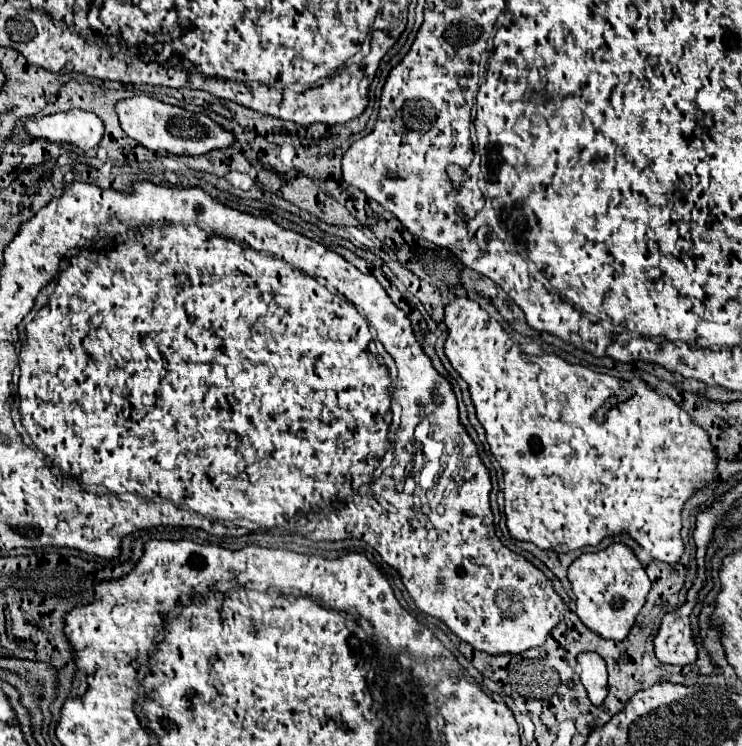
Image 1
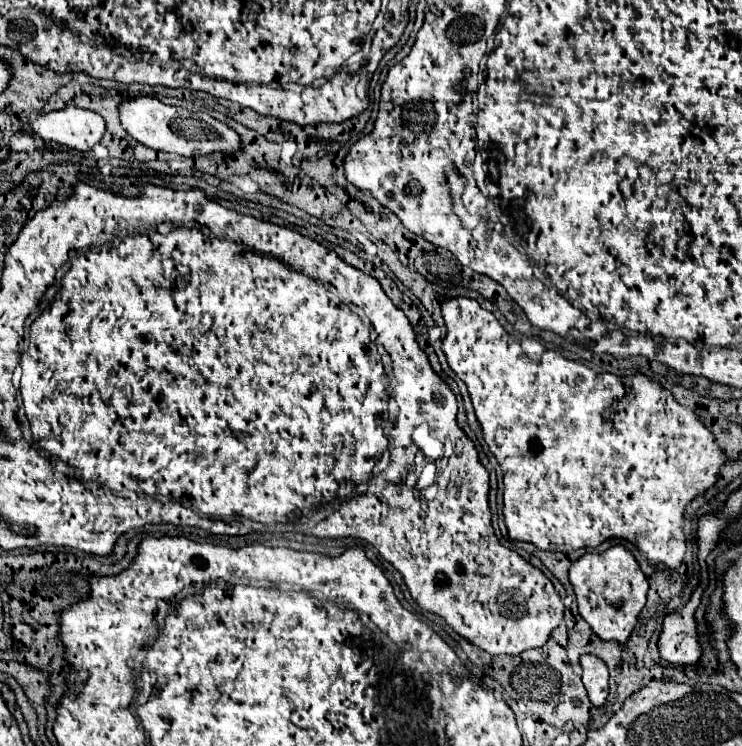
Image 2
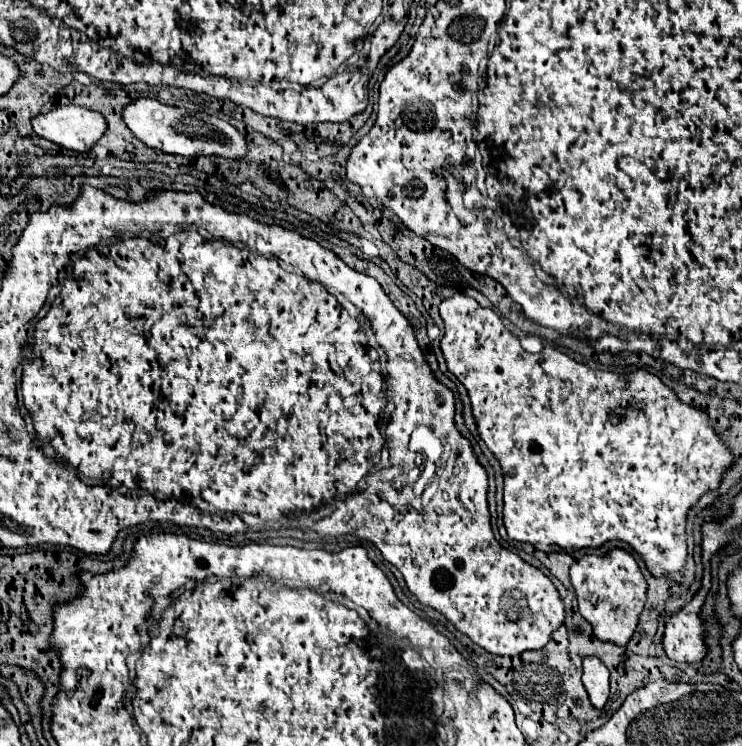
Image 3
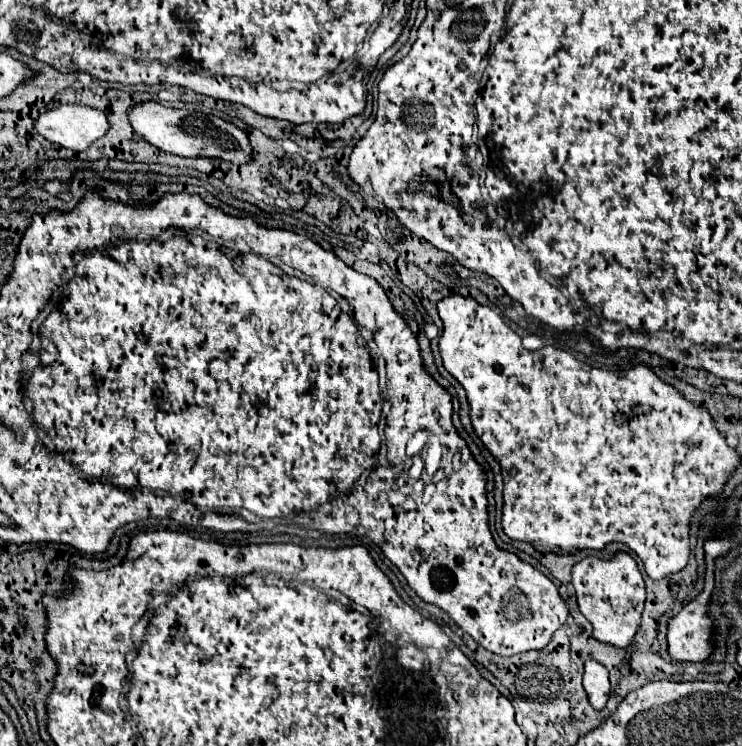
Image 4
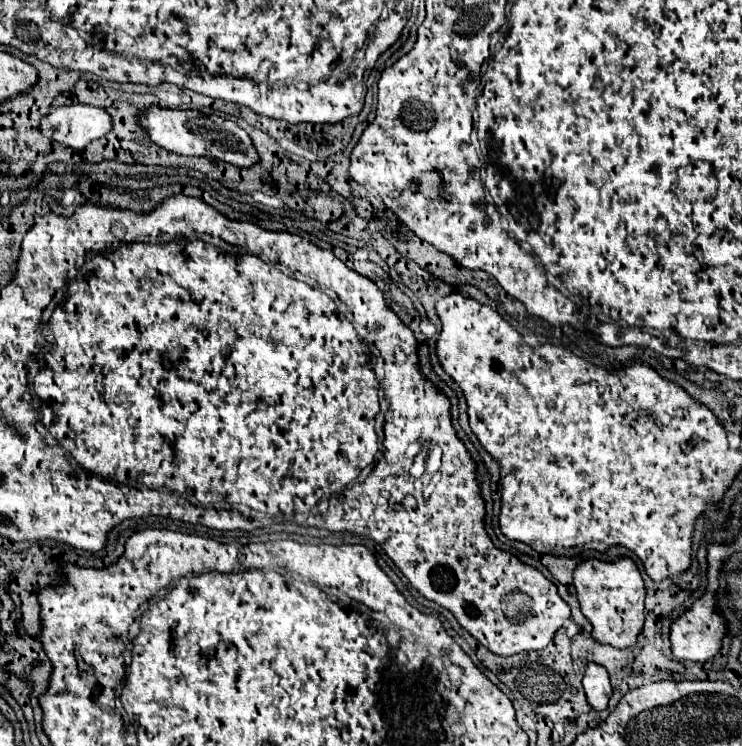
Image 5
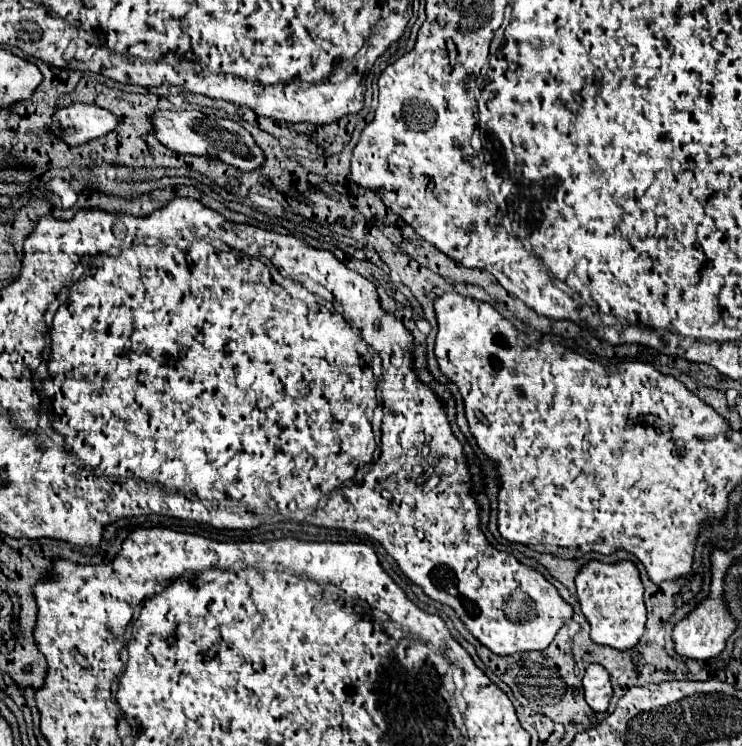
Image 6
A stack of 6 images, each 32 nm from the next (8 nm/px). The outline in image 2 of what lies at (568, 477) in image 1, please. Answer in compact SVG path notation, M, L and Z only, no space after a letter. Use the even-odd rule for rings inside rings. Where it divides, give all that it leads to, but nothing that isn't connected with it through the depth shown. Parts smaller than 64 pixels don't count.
M458 296L458 298L444 302L442 316L446 322L446 338L442 340L442 350L448 358L450 368L458 374L458 378L462 378L466 382L474 410L476 410L476 418L484 432L484 440L504 472L504 520L506 520L508 536L512 540L532 542L532 544L536 544L536 548L550 550L550 552L568 552L568 550L576 550L576 548L598 546L608 538L626 538L626 540L634 542L640 550L648 552L648 560L653 565L666 567L669 570L678 568L682 564L682 558L686 552L686 542L684 542L684 534L682 534L684 508L694 496L702 494L716 482L718 468L724 462L722 450L716 446L710 430L700 422L700 418L692 410L680 406L672 398L670 392L660 388L660 384L652 382L650 378L646 378L642 374L636 374L630 378L616 378L614 374L607 372L596 374L588 366L566 360L560 352L554 352L554 350L546 350L544 354L530 358L528 354L522 352L520 342L514 340L502 328L502 324L496 320L496 316L492 312L480 308L480 304L472 298Z

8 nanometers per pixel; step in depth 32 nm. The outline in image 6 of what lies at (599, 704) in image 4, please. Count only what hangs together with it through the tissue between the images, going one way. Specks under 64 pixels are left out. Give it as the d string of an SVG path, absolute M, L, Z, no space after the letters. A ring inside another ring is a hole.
M590 664L584 674L584 696L586 702L594 712L606 712L610 696L612 696L612 686L608 680L608 672L600 664Z

